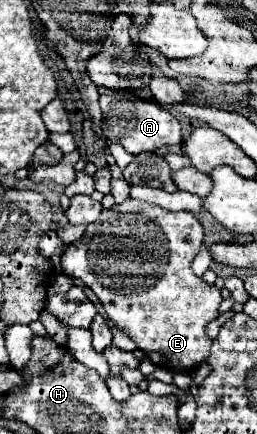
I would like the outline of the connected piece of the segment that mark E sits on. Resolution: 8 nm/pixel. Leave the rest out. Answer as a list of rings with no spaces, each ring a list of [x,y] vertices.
[[[126,199],[112,209],[104,209],[98,221],[86,227],[82,239],[70,245],[62,255],[62,271],[70,277],[82,279],[82,283],[96,293],[108,319],[118,329],[126,331],[154,365],[170,373],[192,373],[192,369],[210,359],[210,347],[214,341],[206,335],[206,325],[220,317],[218,307],[222,303],[220,289],[208,285],[192,271],[192,261],[198,255],[202,241],[204,227],[192,213],[172,213],[140,199]]]

